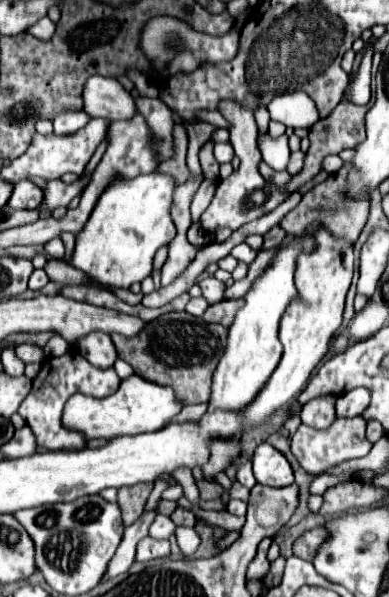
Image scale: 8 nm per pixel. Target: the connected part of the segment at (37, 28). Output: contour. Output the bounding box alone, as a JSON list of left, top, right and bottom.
[28,17,56,41]

